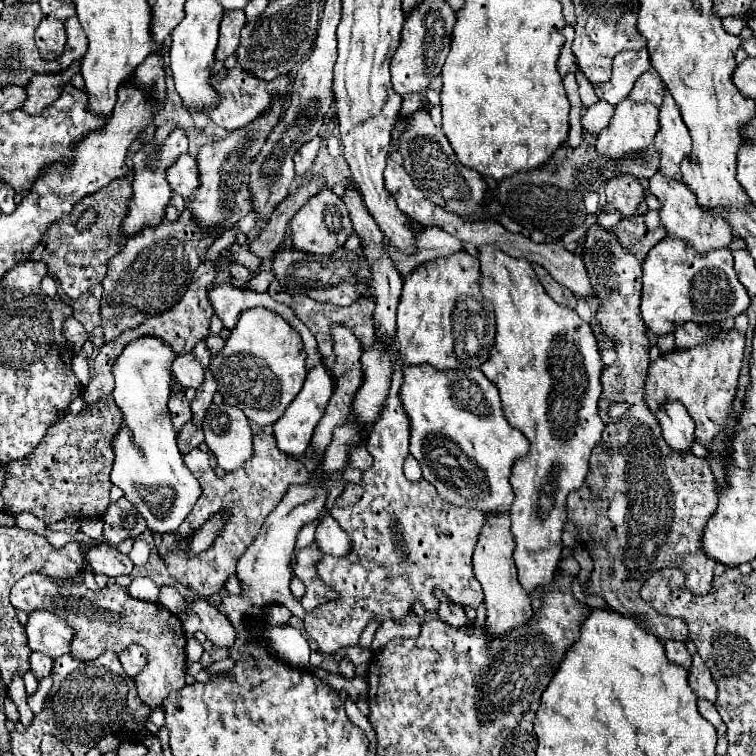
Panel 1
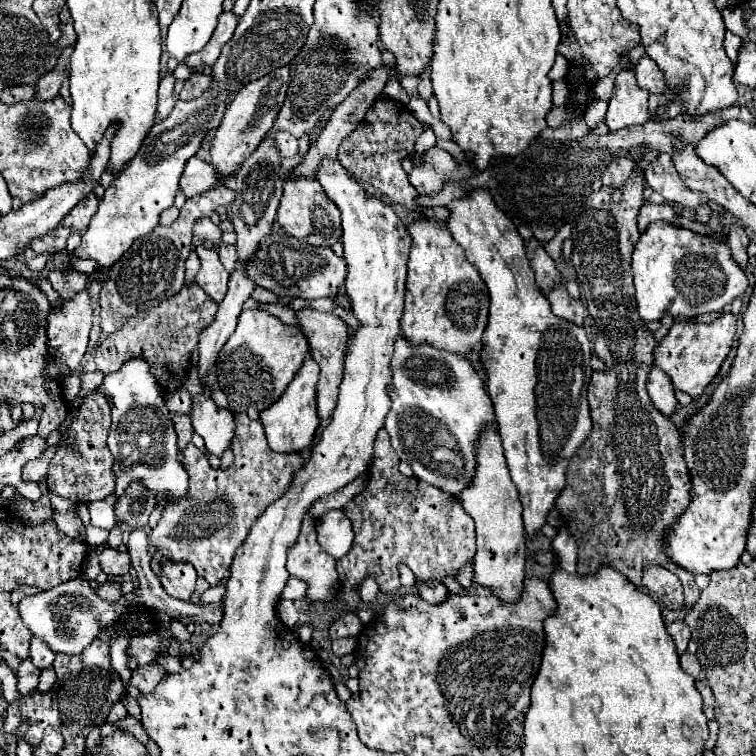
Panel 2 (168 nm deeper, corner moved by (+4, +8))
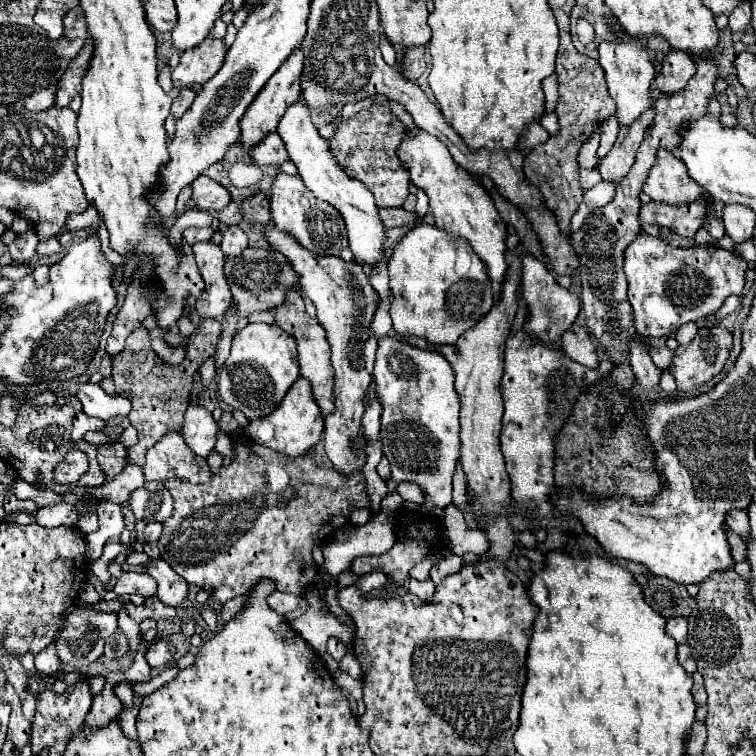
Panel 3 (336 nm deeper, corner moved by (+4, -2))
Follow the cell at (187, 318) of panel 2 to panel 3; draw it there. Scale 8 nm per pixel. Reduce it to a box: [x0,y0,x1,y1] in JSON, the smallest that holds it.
[111,319,221,465]

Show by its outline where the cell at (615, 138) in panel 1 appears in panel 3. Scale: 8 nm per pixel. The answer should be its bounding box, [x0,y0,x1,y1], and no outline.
[599,35,655,127]

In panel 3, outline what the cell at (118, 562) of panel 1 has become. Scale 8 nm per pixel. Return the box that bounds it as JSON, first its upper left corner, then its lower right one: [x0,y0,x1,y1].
[113,571,157,597]

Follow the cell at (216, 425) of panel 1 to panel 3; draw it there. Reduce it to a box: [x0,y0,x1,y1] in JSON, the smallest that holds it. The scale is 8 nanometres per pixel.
[183,403,219,457]

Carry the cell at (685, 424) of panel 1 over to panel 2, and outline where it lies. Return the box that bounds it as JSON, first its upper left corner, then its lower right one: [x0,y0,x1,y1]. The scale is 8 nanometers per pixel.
[647,365,677,417]

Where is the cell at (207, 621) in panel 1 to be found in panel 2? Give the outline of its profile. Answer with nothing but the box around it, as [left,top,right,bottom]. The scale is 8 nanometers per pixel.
[161,559,197,601]

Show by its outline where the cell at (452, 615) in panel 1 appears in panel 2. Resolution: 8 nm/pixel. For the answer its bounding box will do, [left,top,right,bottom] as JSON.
[417,581,449,605]

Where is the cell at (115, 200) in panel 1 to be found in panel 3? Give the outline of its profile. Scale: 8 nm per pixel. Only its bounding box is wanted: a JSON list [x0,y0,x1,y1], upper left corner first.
[37,237,61,255]

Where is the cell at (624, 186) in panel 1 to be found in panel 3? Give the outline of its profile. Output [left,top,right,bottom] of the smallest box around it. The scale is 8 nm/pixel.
[597,109,655,183]

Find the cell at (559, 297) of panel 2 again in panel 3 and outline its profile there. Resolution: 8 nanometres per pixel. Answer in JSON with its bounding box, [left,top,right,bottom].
[561,329,599,369]

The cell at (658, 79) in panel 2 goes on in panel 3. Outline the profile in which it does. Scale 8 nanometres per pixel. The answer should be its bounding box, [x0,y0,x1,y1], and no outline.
[655,51,695,95]

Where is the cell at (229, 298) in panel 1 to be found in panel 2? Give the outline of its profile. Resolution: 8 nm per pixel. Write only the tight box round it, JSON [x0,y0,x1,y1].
[195,245,229,303]

